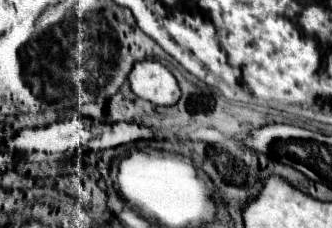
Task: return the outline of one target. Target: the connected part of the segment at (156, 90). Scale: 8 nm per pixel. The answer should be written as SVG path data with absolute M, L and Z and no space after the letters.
M138 61L130 73L132 91L156 105L174 105L180 99L180 87L176 77L158 61Z

